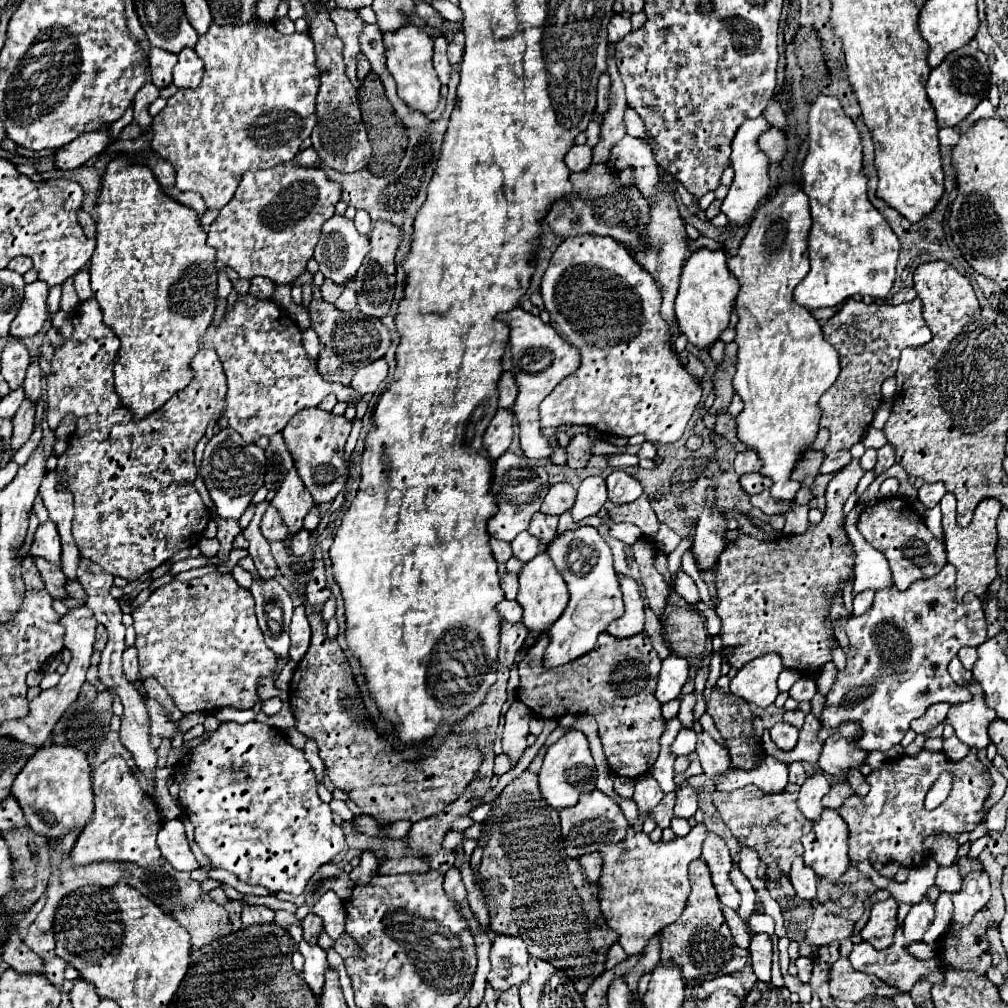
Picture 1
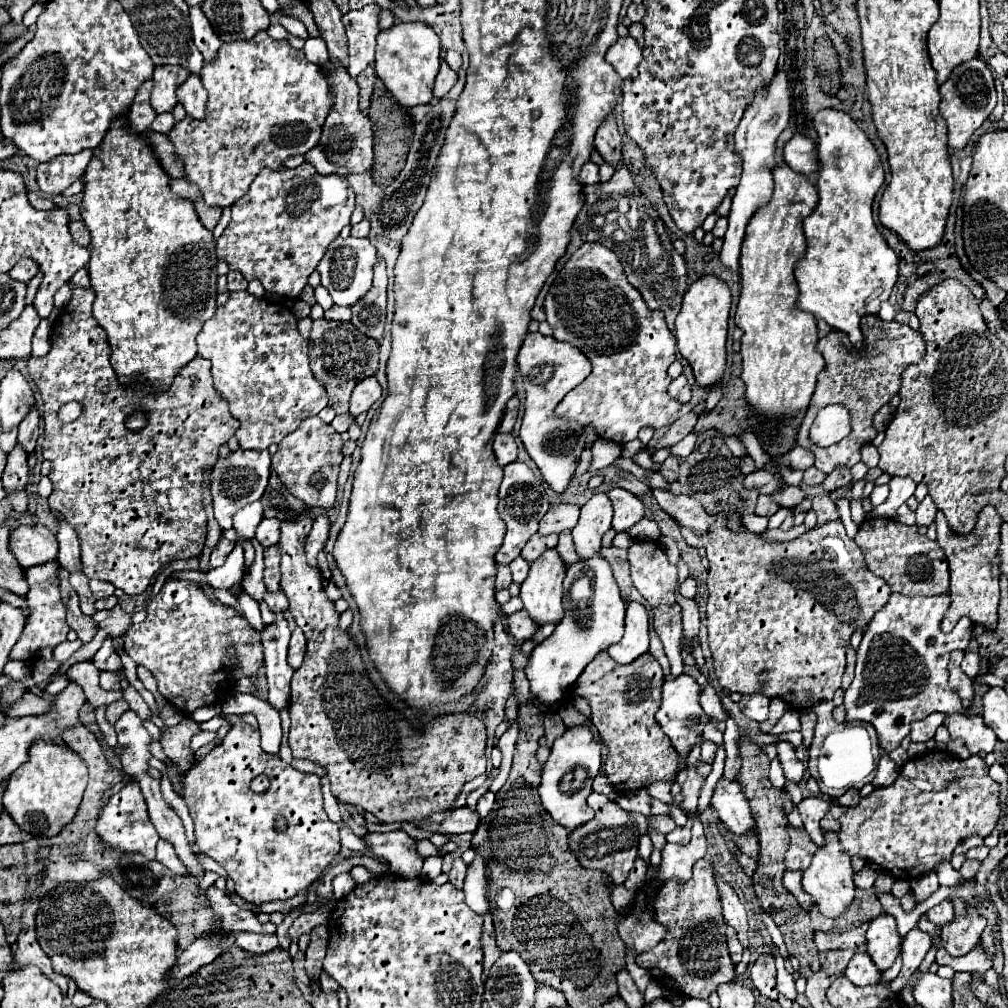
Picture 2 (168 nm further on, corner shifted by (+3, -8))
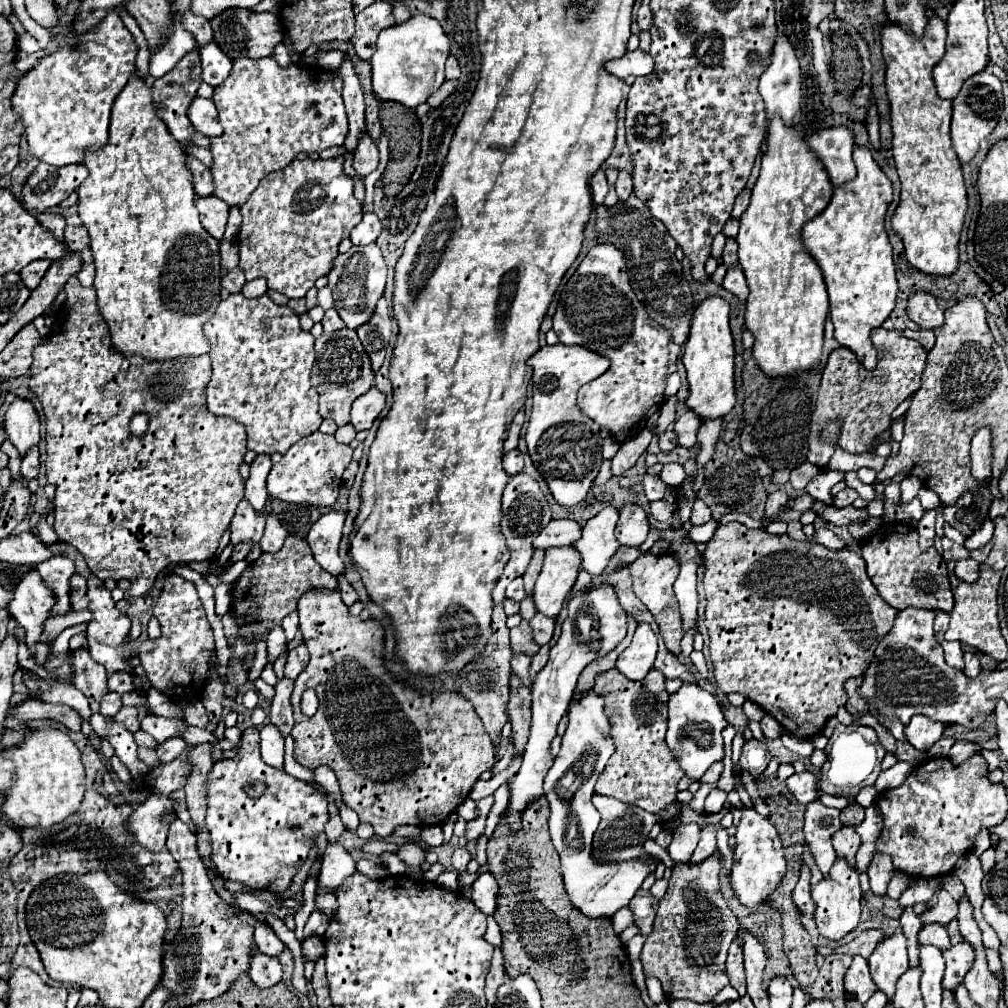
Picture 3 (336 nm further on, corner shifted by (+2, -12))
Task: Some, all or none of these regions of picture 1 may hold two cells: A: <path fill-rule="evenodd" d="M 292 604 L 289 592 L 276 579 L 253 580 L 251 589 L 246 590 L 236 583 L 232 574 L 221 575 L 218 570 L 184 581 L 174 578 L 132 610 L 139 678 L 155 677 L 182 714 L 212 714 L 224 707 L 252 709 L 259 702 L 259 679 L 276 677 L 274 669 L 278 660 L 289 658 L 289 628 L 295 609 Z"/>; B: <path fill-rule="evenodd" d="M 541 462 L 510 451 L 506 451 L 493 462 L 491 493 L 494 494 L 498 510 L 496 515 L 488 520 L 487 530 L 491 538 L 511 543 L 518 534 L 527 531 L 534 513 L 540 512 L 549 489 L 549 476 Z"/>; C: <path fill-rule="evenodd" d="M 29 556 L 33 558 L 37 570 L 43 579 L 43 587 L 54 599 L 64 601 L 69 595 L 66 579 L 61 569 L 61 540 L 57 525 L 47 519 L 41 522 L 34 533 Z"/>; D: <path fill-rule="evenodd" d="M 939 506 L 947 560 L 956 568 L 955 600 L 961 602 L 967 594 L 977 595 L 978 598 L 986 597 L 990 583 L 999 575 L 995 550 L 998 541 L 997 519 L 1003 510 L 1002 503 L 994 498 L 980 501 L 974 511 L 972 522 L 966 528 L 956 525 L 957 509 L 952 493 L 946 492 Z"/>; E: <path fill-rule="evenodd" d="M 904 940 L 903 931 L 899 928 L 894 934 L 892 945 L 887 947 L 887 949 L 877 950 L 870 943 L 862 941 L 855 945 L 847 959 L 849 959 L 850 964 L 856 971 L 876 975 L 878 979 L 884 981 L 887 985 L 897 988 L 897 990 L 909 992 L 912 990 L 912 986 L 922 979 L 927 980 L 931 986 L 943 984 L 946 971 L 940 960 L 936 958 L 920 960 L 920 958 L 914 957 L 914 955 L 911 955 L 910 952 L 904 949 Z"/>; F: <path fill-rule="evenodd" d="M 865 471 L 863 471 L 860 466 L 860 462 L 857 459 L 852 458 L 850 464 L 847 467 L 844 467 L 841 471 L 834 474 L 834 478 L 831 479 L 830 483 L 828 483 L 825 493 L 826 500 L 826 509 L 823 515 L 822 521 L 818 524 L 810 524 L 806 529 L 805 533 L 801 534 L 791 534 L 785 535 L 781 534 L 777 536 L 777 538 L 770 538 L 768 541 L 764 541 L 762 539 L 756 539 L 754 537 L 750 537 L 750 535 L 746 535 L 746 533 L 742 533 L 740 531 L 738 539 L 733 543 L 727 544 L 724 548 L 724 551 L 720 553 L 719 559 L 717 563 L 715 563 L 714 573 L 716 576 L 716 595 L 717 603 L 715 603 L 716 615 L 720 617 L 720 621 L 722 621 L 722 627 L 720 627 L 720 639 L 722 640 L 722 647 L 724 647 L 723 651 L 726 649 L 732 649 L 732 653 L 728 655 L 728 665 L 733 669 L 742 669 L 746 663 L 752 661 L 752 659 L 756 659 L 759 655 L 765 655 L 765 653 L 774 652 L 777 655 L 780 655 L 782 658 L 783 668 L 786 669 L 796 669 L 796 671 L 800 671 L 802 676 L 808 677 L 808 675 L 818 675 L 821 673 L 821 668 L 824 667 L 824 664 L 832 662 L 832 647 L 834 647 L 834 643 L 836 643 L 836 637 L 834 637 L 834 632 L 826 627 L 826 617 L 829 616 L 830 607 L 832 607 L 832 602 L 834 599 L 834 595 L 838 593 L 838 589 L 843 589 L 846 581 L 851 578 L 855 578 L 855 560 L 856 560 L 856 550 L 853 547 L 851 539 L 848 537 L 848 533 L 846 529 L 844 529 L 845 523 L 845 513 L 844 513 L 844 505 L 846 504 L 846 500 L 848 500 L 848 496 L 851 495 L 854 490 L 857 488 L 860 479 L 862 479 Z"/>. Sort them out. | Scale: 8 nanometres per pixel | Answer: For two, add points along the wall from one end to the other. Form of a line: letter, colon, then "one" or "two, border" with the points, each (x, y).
A: two, border (249, 590), (254, 601), (257, 625), (264, 642), (279, 658)
B: one
C: two, border (32, 557), (42, 556), (53, 564), (60, 566)
D: one
E: one
F: one

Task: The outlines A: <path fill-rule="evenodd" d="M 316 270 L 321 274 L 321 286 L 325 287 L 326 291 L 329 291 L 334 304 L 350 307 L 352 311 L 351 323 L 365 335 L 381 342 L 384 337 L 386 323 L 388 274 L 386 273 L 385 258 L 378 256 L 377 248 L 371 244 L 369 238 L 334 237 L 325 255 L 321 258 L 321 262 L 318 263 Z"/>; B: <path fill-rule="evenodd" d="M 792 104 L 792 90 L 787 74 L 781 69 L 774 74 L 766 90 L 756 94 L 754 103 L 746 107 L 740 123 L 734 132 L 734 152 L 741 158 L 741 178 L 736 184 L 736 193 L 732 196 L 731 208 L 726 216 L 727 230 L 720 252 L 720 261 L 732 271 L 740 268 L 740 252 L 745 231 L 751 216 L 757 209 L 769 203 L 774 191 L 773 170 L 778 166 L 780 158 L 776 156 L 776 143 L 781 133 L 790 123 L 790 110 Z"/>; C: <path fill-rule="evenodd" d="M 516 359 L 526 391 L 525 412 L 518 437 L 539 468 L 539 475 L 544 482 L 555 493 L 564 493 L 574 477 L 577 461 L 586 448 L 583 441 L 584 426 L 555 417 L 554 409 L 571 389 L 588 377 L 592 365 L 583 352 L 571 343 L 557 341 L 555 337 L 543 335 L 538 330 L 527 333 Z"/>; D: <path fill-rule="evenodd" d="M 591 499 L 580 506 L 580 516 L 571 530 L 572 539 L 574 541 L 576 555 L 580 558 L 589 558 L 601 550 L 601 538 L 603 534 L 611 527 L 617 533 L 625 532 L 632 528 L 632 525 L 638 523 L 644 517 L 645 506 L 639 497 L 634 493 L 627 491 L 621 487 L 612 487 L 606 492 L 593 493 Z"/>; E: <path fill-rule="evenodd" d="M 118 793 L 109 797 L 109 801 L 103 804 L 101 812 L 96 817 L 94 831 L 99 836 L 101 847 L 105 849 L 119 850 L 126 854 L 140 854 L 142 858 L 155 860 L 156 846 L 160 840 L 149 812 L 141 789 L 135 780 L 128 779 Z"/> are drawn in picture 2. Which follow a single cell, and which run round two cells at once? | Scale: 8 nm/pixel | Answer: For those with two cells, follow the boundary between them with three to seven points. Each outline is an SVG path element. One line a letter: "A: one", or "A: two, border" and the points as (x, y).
A: two, border (378, 256), (372, 266), (372, 278), (368, 289), (349, 306)
B: one
C: one
D: two, border (606, 492), (605, 494), (613, 510), (612, 526)
E: one

